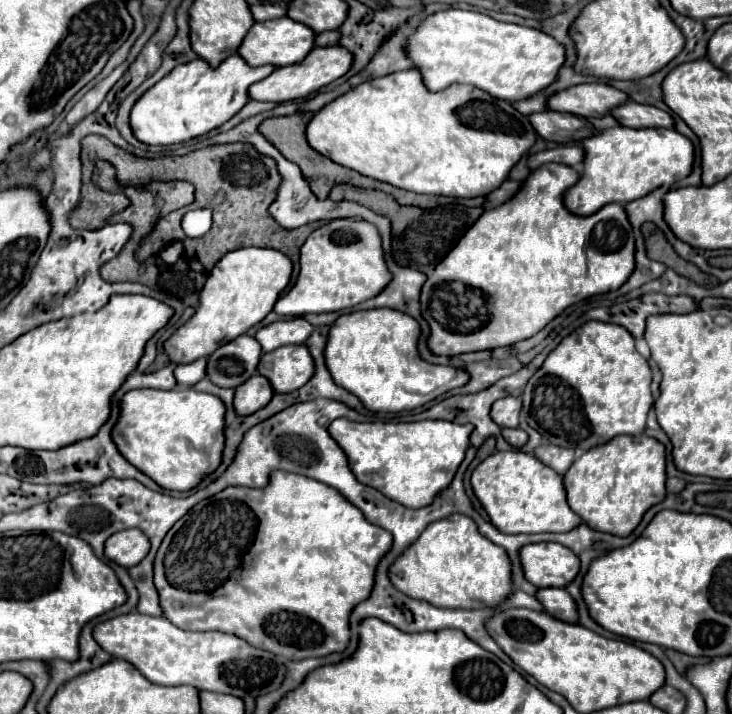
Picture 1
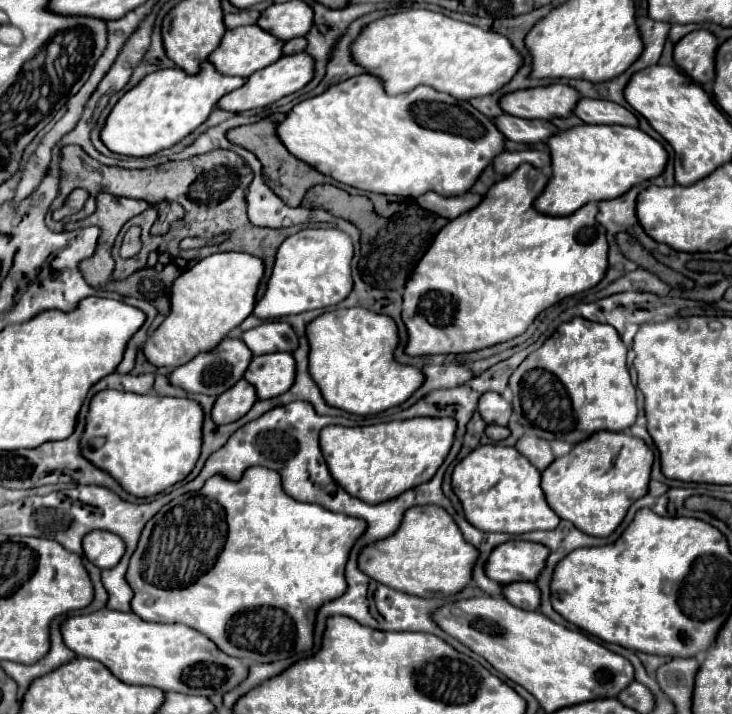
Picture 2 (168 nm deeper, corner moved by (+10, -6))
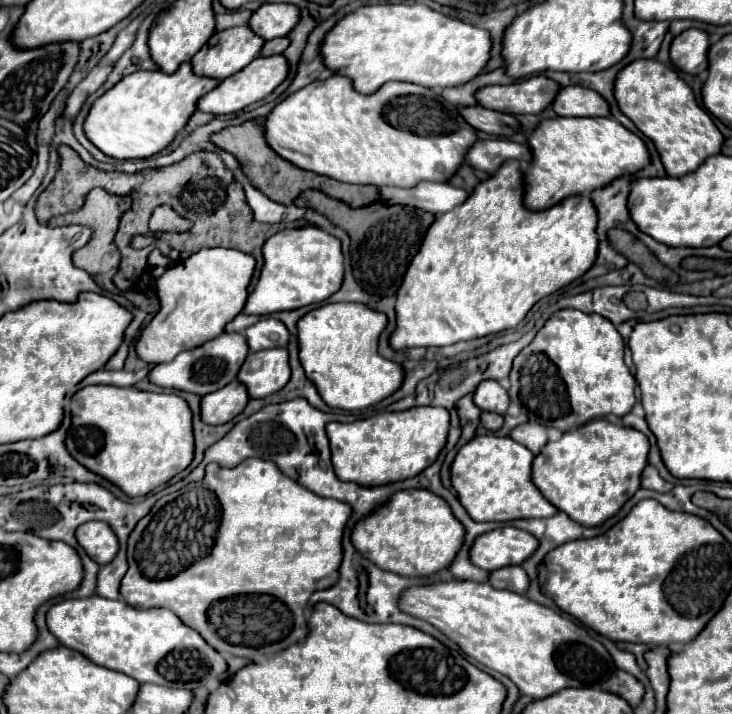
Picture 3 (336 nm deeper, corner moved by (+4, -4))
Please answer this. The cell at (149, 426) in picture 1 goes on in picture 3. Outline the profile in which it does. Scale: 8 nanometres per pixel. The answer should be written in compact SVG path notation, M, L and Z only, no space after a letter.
M91 385L75 393L71 403L73 427L67 435L69 453L93 473L115 483L129 497L143 497L151 493L157 485L165 485L171 477L185 471L195 455L193 437L193 413L187 401L179 395L149 393L135 387L115 387L115 385Z

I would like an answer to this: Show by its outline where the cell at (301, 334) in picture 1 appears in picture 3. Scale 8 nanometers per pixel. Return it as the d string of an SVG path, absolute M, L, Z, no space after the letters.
M265 317L257 321L255 325L247 327L245 337L251 351L263 351L263 349L273 349L273 347L287 347L291 333L279 319Z

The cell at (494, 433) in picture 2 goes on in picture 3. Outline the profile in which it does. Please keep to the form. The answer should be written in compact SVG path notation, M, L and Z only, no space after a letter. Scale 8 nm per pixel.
M481 413L481 425L489 431L499 431L501 425L503 425L503 417L497 415L497 413Z

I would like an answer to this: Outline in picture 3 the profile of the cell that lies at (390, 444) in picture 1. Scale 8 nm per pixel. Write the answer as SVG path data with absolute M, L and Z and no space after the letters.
M415 407L399 413L379 413L355 423L329 423L327 435L331 441L331 455L337 477L359 483L361 487L379 487L383 483L411 479L439 457L449 435L449 413L443 407Z

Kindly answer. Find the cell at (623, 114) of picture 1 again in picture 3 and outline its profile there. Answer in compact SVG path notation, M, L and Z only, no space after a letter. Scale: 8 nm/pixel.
M563 87L553 103L561 117L611 117L609 103L593 89Z

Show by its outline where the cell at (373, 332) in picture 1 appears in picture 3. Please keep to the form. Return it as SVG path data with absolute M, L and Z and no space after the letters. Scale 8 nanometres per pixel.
M327 303L299 319L297 337L301 365L329 407L361 411L401 389L405 369L377 353L379 337L385 327L387 315L363 303Z

